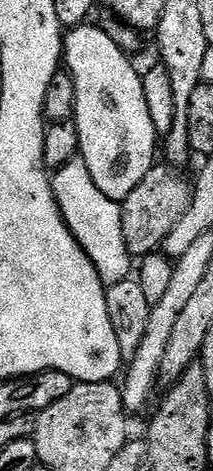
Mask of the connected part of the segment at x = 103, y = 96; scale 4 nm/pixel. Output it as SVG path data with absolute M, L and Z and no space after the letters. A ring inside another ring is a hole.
M88 22L72 28L66 33L63 42L63 60L65 70L73 78L75 91L74 124L79 135L78 155L85 162L87 172L93 174L93 182L97 182L97 190L105 194L113 202L122 202L149 174L149 170L156 163L157 137L153 118L149 118L149 102L145 102L145 90L140 69L135 69L135 64L128 53L123 52L102 26L93 26Z

